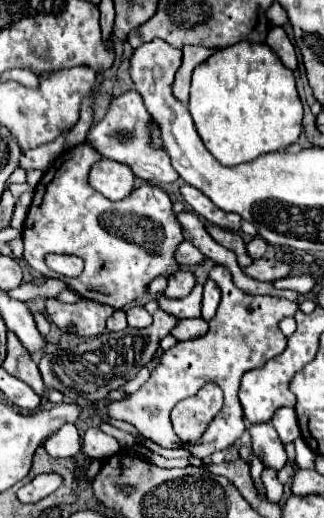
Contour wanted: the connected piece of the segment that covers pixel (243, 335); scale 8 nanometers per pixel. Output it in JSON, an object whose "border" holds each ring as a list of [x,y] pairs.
{"border":[[[215,266],[209,278],[213,278],[223,292],[217,314],[209,322],[209,332],[201,338],[177,342],[171,350],[163,352],[159,364],[151,370],[149,380],[137,392],[127,394],[123,400],[111,402],[107,406],[111,418],[131,424],[143,438],[149,438],[163,448],[177,448],[185,444],[179,440],[179,436],[171,428],[169,414],[173,406],[179,400],[197,394],[203,384],[207,382],[217,384],[225,394],[225,406],[215,416],[209,430],[197,442],[189,444],[189,450],[195,450],[195,456],[201,460],[211,456],[217,450],[229,448],[245,432],[247,428],[245,416],[237,396],[241,376],[257,366],[263,366],[265,362],[269,362],[271,358],[275,358],[277,354],[285,350],[287,338],[283,336],[277,324],[281,318],[293,316],[297,310],[297,302],[289,302],[273,296],[249,296],[241,292],[233,284],[229,270],[223,266]]]}

